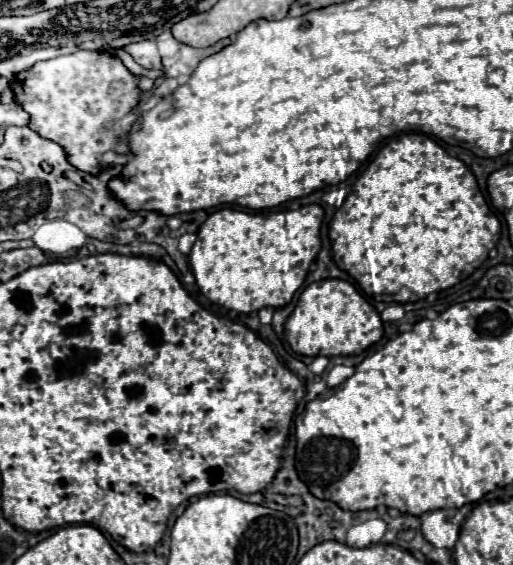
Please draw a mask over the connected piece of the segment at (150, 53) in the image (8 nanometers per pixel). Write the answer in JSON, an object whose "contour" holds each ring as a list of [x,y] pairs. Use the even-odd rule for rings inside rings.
{"contour":[[[145,40],[145,42],[137,42],[137,44],[129,44],[125,50],[135,58],[137,64],[141,64],[147,70],[161,70],[163,68],[163,62],[161,62],[155,42]]]}

